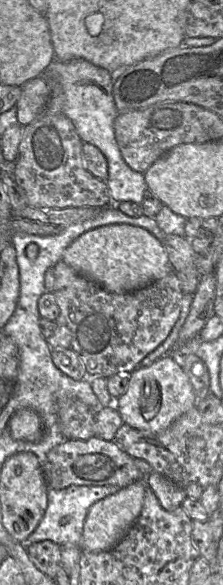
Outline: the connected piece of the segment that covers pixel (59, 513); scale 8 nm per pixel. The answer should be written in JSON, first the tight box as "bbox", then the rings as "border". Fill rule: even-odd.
{"bbox":[23,485,119,549],"border":[[[71,485],[64,489],[48,489],[47,508],[36,529],[23,542],[27,549],[31,544],[49,540],[58,545],[73,544],[79,547],[84,521],[89,508],[97,501],[119,491],[117,486],[77,486]]]}

